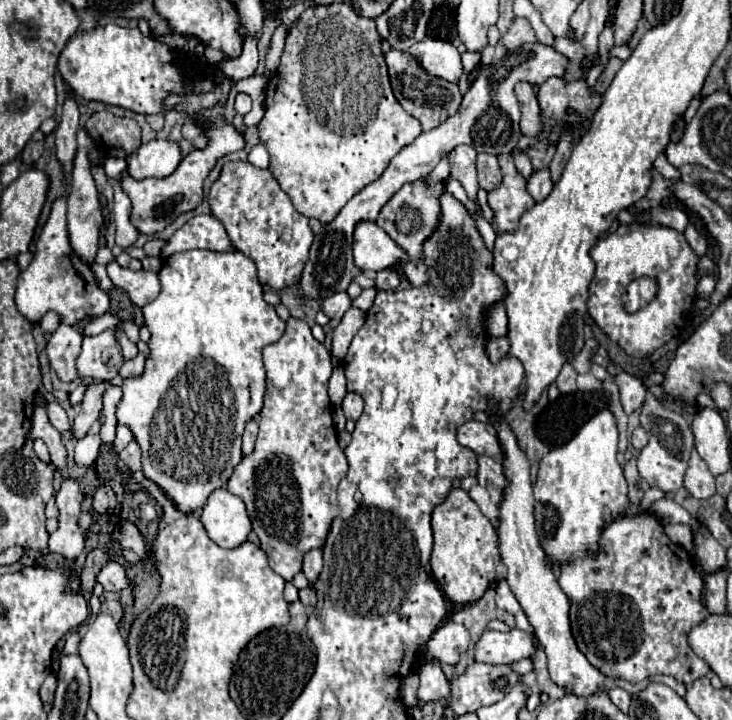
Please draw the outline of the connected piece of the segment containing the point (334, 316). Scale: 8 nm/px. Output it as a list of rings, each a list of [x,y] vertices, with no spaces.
[[[337,292],[335,296],[329,296],[327,300],[323,300],[323,312],[333,320],[339,322],[343,318],[343,314],[351,308],[351,298],[347,292]]]

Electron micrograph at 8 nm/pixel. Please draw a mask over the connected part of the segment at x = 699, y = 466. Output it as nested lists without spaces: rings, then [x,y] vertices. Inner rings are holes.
[[[693,450],[691,462],[685,474],[685,488],[693,498],[707,500],[715,494],[715,476],[711,476],[707,464],[699,458],[699,454]]]

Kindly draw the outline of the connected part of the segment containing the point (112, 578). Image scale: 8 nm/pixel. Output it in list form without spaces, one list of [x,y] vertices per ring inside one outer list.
[[[107,562],[97,574],[97,582],[103,586],[105,592],[119,592],[129,584],[123,566],[119,566],[117,562]]]

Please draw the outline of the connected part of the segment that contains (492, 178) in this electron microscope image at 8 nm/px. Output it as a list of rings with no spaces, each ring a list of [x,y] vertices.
[[[493,154],[489,156],[479,156],[479,184],[483,190],[491,190],[497,188],[501,184],[501,172],[499,172],[499,164],[497,158]]]

